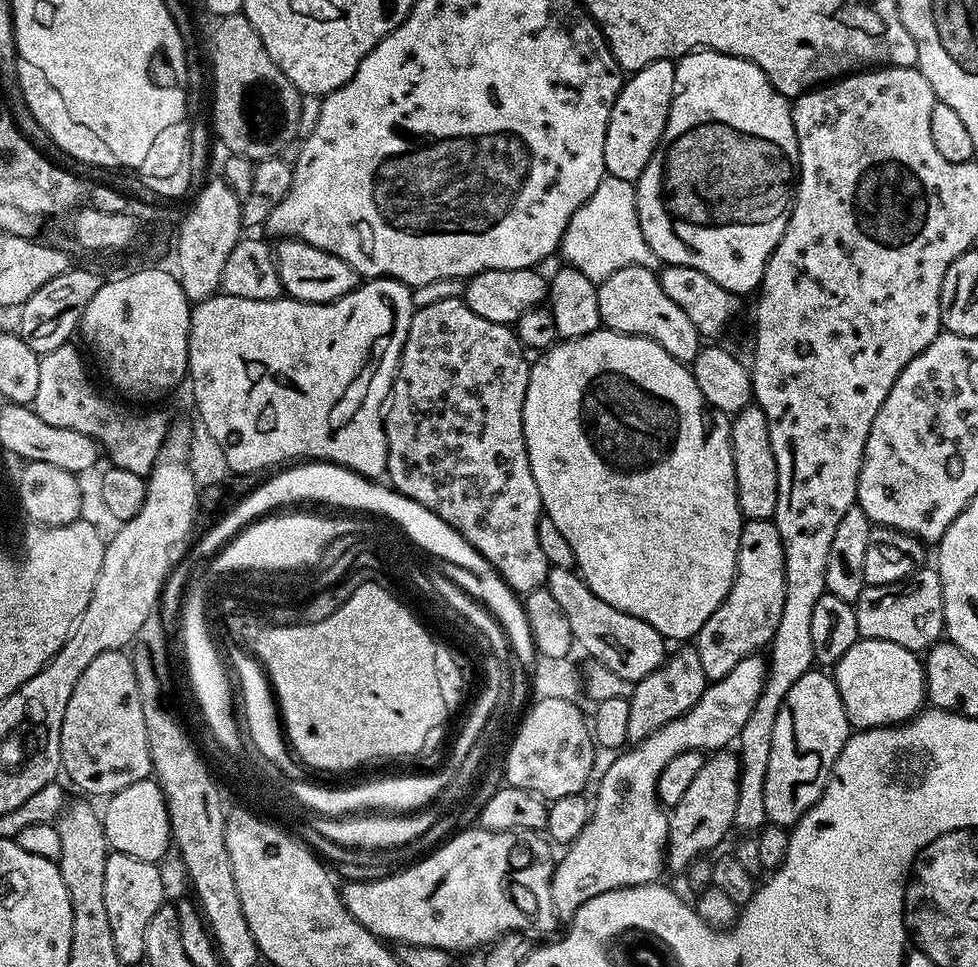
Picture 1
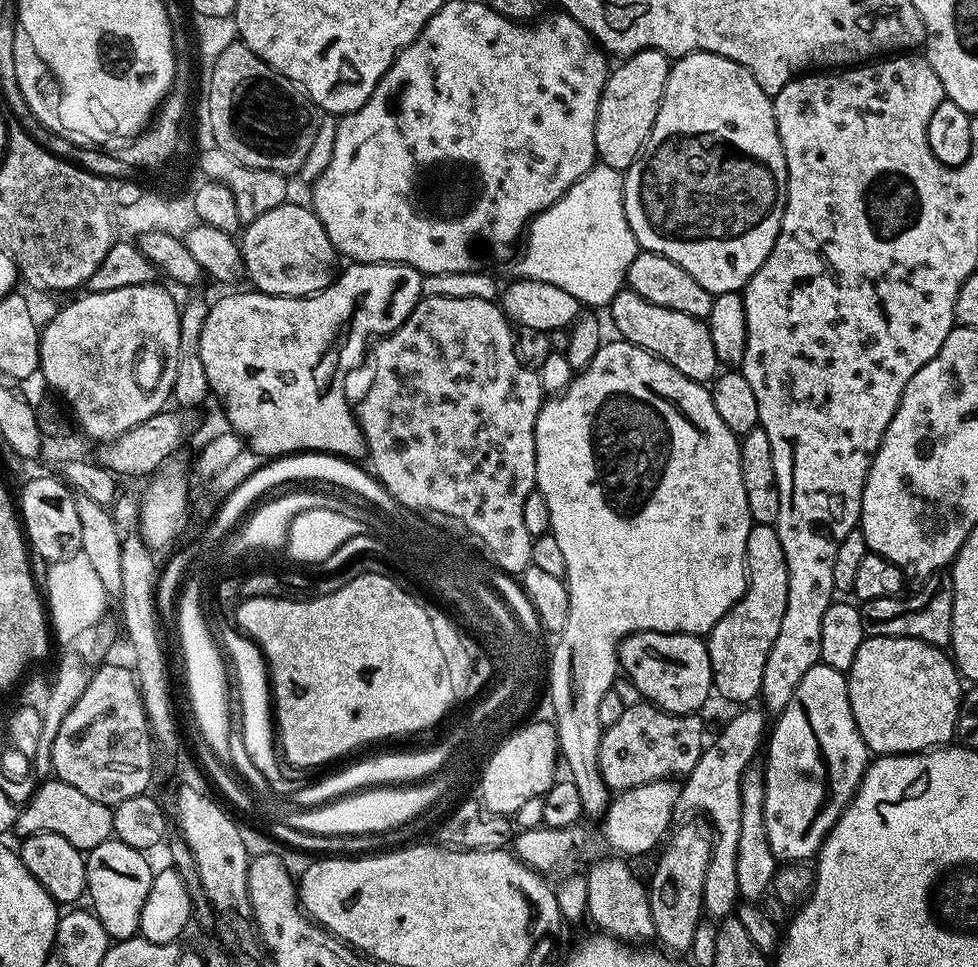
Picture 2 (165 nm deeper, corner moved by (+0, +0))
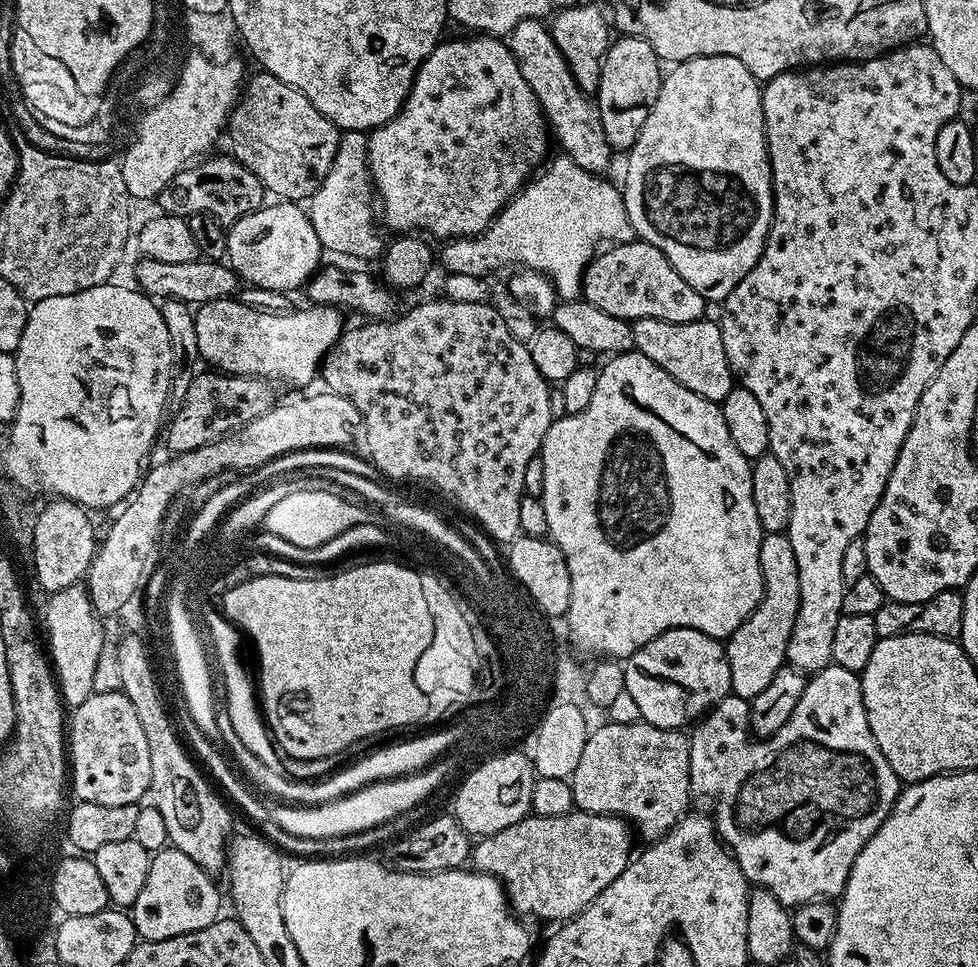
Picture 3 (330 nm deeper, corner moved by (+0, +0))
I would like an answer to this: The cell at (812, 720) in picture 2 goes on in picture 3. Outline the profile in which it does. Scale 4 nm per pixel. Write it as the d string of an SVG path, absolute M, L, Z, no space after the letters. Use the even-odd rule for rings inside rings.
M833 663L815 673L802 690L802 698L798 698L798 706L794 706L794 714L790 714L786 726L782 726L782 730L778 730L772 736L756 742L760 744L748 744L748 736L750 737L748 705L749 701L730 694L726 698L722 698L722 702L713 706L707 715L691 729L693 732L690 732L688 745L690 746L692 796L696 798L705 796L706 799L716 803L710 809L711 815L714 817L716 833L720 835L720 841L738 862L749 885L770 890L770 894L774 894L774 898L778 898L778 902L782 902L789 910L795 908L797 904L805 904L811 900L839 897L844 891L848 875L858 854L866 846L866 842L870 842L872 835L880 829L882 822L886 822L902 787L902 782L894 774L894 770L890 770L890 762L886 762L882 750L878 750L878 742L874 742L874 734L870 734L870 722L866 718L860 677L857 673ZM732 772L748 772L748 777L740 784L739 778L732 776Z

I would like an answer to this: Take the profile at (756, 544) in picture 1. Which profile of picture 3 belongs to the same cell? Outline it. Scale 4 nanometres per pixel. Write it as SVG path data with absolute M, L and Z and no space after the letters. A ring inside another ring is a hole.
M766 532L760 537L758 562L764 579L764 593L758 606L734 630L734 634L726 641L728 665L730 666L730 682L732 683L731 695L740 696L751 702L767 684L778 674L778 670L786 664L786 646L790 646L790 634L794 634L794 618L798 618L800 605L800 583L798 582L798 562L794 559L794 546L790 546L790 538L783 532Z

